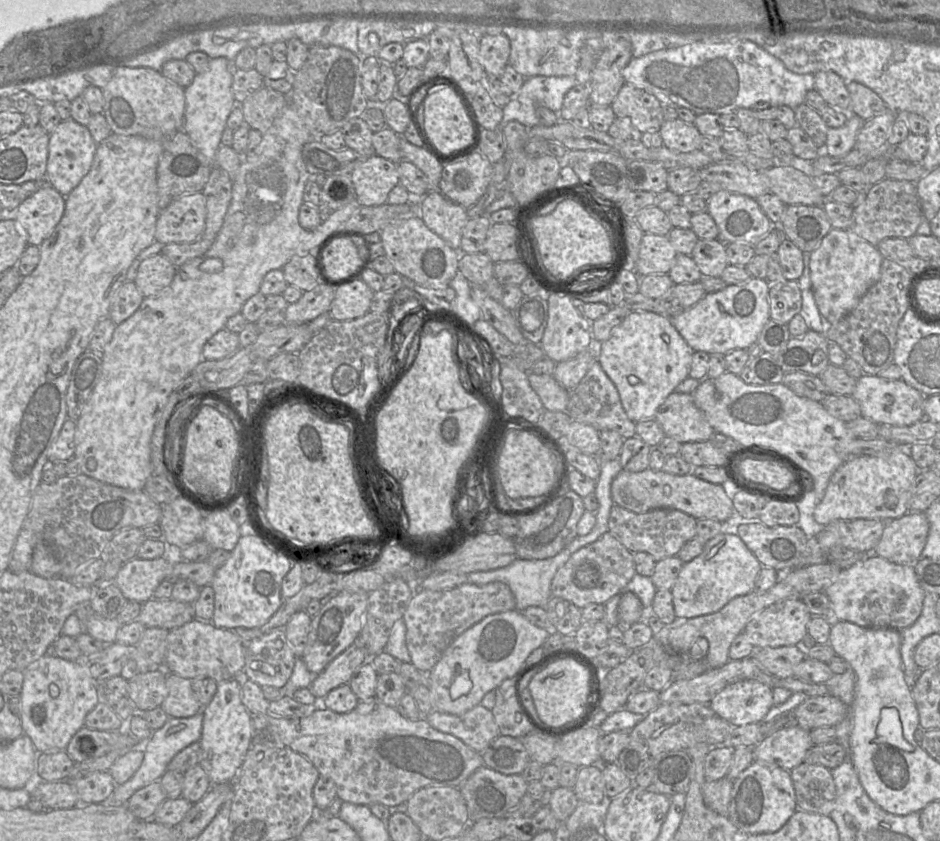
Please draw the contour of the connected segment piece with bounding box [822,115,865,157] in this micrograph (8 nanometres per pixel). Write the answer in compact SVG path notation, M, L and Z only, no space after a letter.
M850 115L848 121L841 127L830 128L827 131L827 140L823 153L832 157L848 154L854 149L856 137L865 121L856 115Z

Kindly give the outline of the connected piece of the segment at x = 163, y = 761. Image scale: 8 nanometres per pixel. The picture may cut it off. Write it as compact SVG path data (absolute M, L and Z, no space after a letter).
M202 712L188 718L171 718L169 717L165 725L154 731L150 738L143 743L142 750L144 759L130 780L117 785L113 792L110 801L119 805L126 805L131 796L141 788L144 788L156 781L160 781L164 773L167 771L168 765L172 759L181 752L184 748L194 742L199 742L202 735L203 714Z

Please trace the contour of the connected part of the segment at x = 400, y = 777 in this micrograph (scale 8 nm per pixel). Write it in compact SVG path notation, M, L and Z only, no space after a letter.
M374 697L359 701L358 705L346 713L336 713L320 704L306 717L282 718L270 713L253 717L256 732L268 732L277 744L282 744L306 757L319 771L320 776L330 778L336 784L337 797L344 802L360 805L383 804L396 807L421 788L429 786L460 785L483 765L479 753L457 737L433 728L425 719L408 719L395 707Z

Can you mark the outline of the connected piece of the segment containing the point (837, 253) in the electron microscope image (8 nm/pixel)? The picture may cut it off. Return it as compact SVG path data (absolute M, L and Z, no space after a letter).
M832 228L810 252L812 293L826 324L837 323L849 314L881 277L884 257L876 246L854 237L846 229Z

